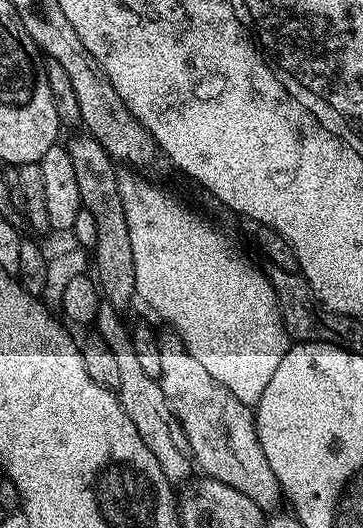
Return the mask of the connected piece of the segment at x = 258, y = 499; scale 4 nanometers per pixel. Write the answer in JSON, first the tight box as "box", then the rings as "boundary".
{"box":[160,331,284,510],"boundary":[[[170,331],[167,334],[160,340],[162,390],[184,431],[195,466],[205,476],[240,491],[240,495],[248,495],[248,499],[262,510],[277,510],[278,500],[281,502],[284,494],[272,467],[268,467],[268,459],[264,459],[256,435],[254,409],[240,403],[228,387],[212,379],[208,370],[187,351],[177,333]]]}

